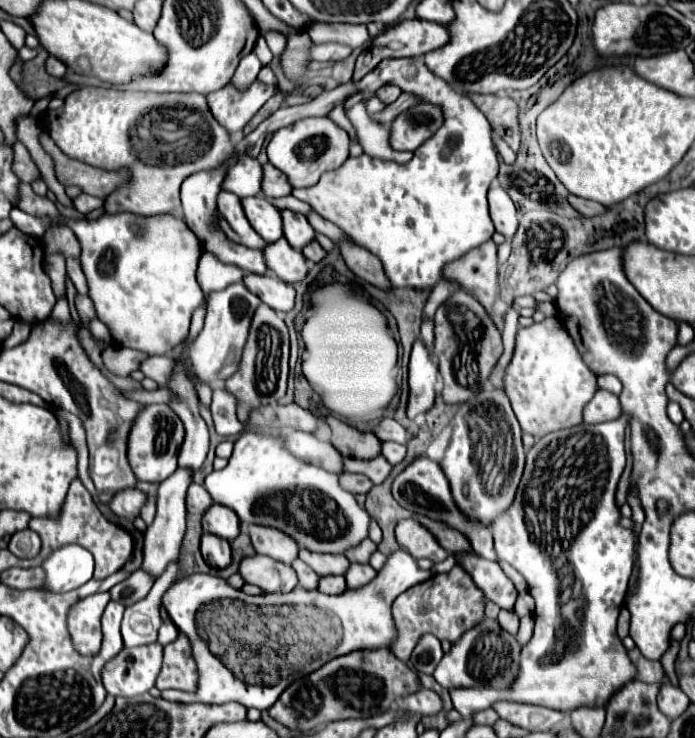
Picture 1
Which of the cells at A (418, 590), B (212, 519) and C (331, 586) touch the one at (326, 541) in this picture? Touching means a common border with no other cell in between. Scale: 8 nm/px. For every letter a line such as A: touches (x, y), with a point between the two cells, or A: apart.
A: apart
B: touches (229, 508)
C: apart

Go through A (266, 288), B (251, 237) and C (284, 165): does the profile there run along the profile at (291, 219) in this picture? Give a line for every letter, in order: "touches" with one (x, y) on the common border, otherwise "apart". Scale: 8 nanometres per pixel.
A: apart
B: apart
C: apart

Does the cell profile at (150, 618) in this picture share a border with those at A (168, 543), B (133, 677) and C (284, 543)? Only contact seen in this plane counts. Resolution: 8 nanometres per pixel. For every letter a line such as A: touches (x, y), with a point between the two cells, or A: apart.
A: touches (164, 568)
B: touches (140, 645)
C: apart

